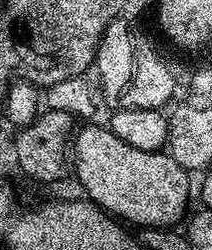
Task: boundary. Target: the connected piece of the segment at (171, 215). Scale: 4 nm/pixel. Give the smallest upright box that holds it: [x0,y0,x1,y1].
[71,124,190,228]

